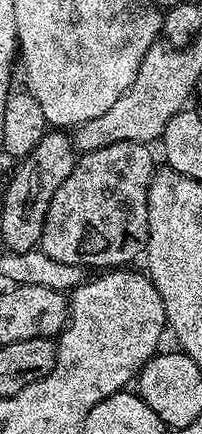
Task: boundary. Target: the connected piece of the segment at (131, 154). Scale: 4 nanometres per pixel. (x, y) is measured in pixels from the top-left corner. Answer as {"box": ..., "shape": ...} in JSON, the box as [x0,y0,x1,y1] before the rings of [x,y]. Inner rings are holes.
{"box":[39,142,157,270],"shape":[[[113,142],[113,146],[101,146],[101,150],[93,150],[92,152],[84,152],[76,159],[73,170],[69,174],[69,178],[65,178],[65,182],[61,182],[61,186],[57,186],[57,190],[53,194],[53,202],[49,202],[49,214],[45,214],[45,230],[39,239],[39,248],[45,255],[57,262],[65,264],[82,265],[84,269],[90,270],[110,270],[112,268],[121,268],[124,266],[134,265],[134,260],[144,255],[147,250],[147,235],[149,234],[149,206],[147,205],[147,195],[149,194],[149,186],[151,185],[151,177],[157,171],[157,163],[151,157],[152,149],[145,144],[137,142]]]}

